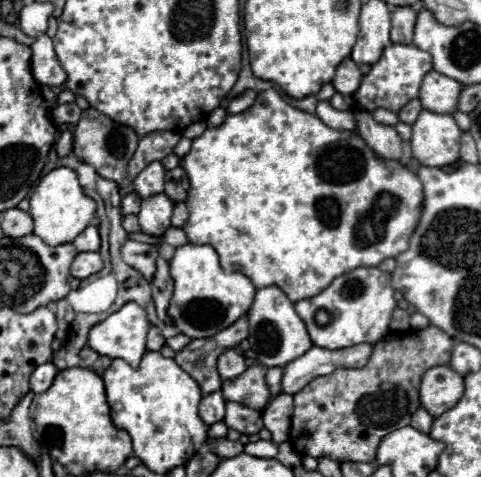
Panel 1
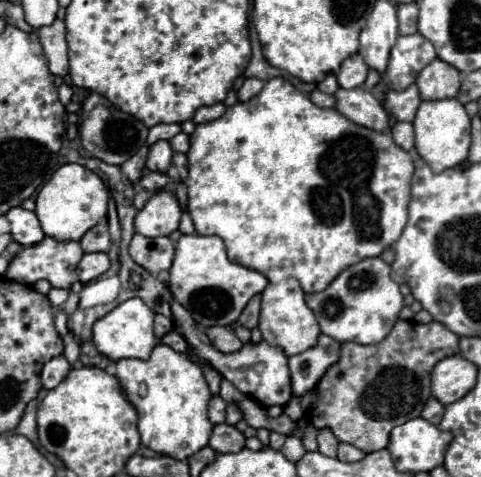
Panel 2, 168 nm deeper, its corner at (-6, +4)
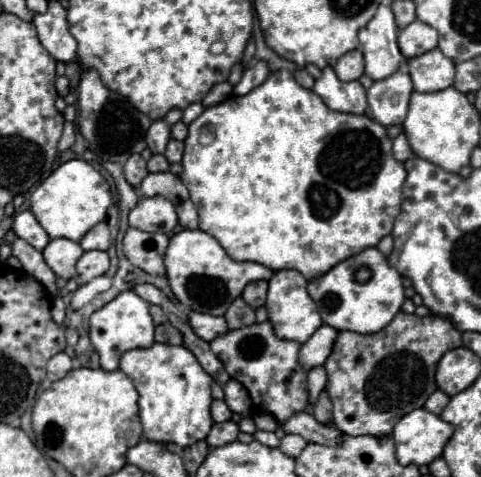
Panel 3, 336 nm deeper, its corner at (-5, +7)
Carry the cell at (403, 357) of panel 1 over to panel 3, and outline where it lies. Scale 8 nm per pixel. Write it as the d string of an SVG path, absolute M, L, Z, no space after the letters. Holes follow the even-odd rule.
M399 311L393 321L381 329L379 333L355 333L341 331L329 359L325 361L327 369L327 393L333 401L333 423L341 433L347 435L373 435L385 437L391 435L393 425L407 413L417 407L423 407L427 397L437 389L435 385L435 369L443 353L461 347L461 333L453 327L453 323L439 315L407 315Z

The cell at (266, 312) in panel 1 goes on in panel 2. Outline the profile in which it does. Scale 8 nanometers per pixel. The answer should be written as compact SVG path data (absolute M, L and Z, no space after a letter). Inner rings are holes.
M286 278L266 286L266 290L262 292L262 310L260 310L258 328L262 332L262 340L268 342L270 346L282 348L286 356L300 354L316 344L320 336L320 328L312 310L304 302L304 292L296 278Z

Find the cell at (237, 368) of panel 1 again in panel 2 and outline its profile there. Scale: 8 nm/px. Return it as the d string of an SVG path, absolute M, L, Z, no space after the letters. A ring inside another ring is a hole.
M216 326L216 328L208 328L206 330L212 346L216 350L220 350L222 354L232 354L232 352L238 352L244 344L238 340L238 336L228 330L228 328L222 328L222 326Z

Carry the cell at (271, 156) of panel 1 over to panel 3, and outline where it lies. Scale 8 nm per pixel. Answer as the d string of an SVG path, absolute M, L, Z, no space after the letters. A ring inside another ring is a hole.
M279 69L267 77L267 81L247 95L231 95L227 101L207 107L191 125L189 135L185 139L185 153L183 153L183 175L181 181L191 193L191 201L199 209L199 229L205 233L211 233L221 247L227 251L227 255L235 261L255 261L261 263L273 271L281 269L295 269L299 271L307 281L327 273L331 267L335 267L339 261L353 257L355 253L361 253L367 247L375 247L385 235L393 231L395 217L401 211L401 191L405 183L405 167L403 163L395 161L391 153L391 139L387 135L387 129L373 121L369 115L353 115L353 113L339 113L329 109L319 95L315 95L311 89L301 87L295 77L287 69Z

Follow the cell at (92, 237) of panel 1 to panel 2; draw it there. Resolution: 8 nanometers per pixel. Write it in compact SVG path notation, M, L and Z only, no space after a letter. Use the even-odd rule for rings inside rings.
M108 222L96 224L96 228L92 228L92 232L88 232L88 236L84 236L84 240L80 240L80 246L84 252L108 252L108 248L110 248Z

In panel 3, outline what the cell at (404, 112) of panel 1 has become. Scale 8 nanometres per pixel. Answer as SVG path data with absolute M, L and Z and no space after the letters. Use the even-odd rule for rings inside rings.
M397 71L383 81L375 81L367 91L369 115L383 127L401 125L407 115L413 83L409 73Z

